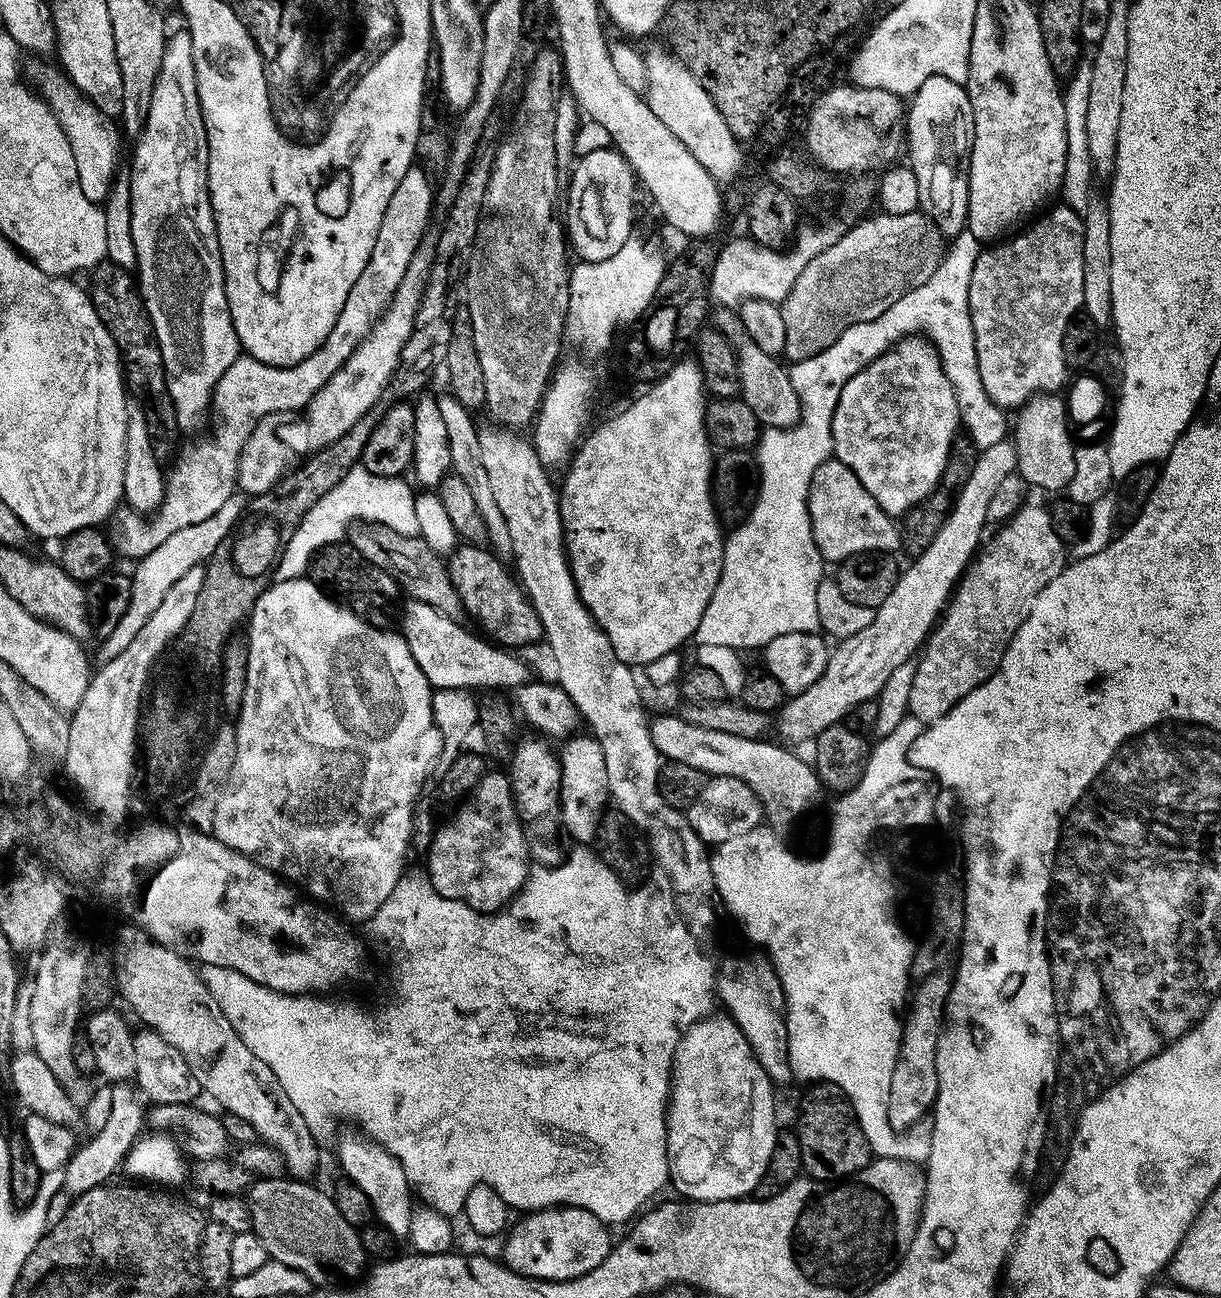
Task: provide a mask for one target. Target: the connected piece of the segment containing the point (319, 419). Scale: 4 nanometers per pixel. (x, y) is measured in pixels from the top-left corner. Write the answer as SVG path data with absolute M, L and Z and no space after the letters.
M430 238L422 240L411 259L410 266L407 267L406 274L403 275L402 282L399 283L394 298L379 322L372 327L367 338L355 348L354 354L331 376L330 381L311 399L303 412L277 428L276 436L286 447L302 453L302 456L312 455L332 445L369 410L377 407L380 396L396 372L402 347L413 332L413 324L434 256L435 241Z

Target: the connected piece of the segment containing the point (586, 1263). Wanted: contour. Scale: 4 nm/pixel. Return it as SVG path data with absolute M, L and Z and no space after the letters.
M553 1206L550 1208L539 1209L538 1214L533 1215L532 1221L529 1224L516 1224L513 1223L511 1227L507 1229L506 1237L508 1241L504 1244L504 1257L502 1257L503 1263L510 1269L511 1272L516 1272L518 1275L525 1277L530 1280L573 1280L578 1278L582 1274L586 1274L590 1270L594 1270L594 1266L598 1266L608 1257L608 1253L612 1251L614 1247L614 1239L610 1233L609 1225L606 1225L600 1221L600 1219L593 1214L590 1210L585 1208L573 1208L571 1206Z

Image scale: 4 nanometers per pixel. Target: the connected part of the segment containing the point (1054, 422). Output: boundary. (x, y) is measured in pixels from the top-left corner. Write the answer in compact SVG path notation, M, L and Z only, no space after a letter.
M1037 394L1031 396L1025 404L1021 404L1014 416L1014 440L1018 445L1016 449L1016 472L1024 479L1025 485L1036 488L1045 488L1052 494L1060 494L1065 491L1074 474L1074 454L1077 445L1074 443L1073 433L1068 423L1068 410L1063 399L1059 400L1056 394Z

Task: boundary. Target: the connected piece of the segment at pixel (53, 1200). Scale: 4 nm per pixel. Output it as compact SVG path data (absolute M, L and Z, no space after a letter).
M126 1082L115 1083L111 1087L110 1115L109 1120L102 1126L102 1130L93 1133L89 1142L81 1143L71 1158L65 1164L60 1178L63 1178L62 1192L56 1192L47 1199L47 1222L49 1227L56 1225L62 1220L66 1210L72 1204L73 1199L85 1193L86 1190L100 1187L107 1183L116 1168L121 1167L124 1157L139 1139L142 1126L146 1124L146 1110L141 1106L139 1095L133 1085Z

